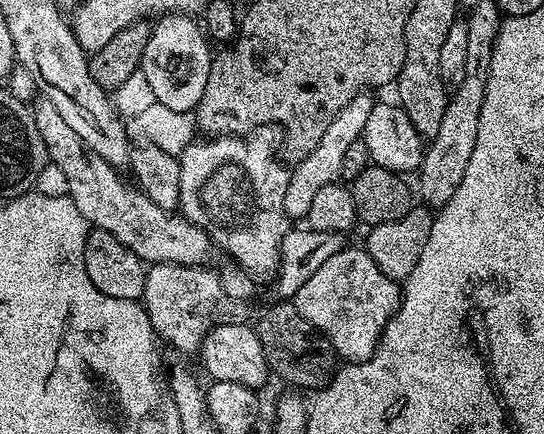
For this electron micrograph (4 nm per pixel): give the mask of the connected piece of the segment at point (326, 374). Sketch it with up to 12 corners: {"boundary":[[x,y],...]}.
{"boundary":[[279,302],[254,325],[268,369],[299,390],[337,371],[323,333]]}

